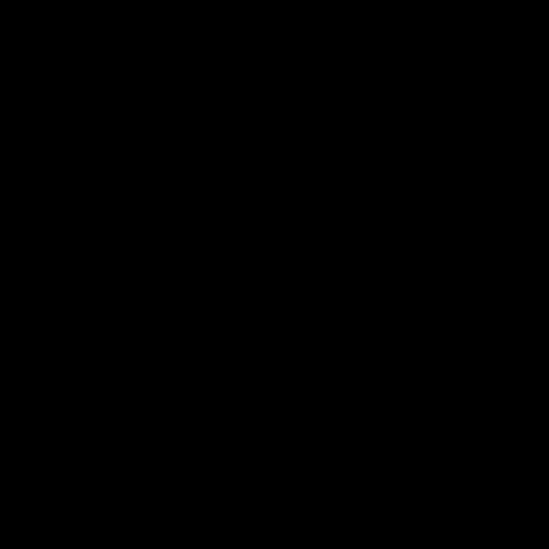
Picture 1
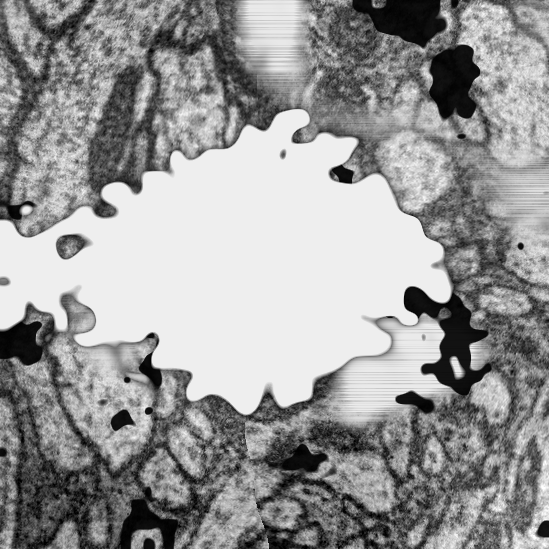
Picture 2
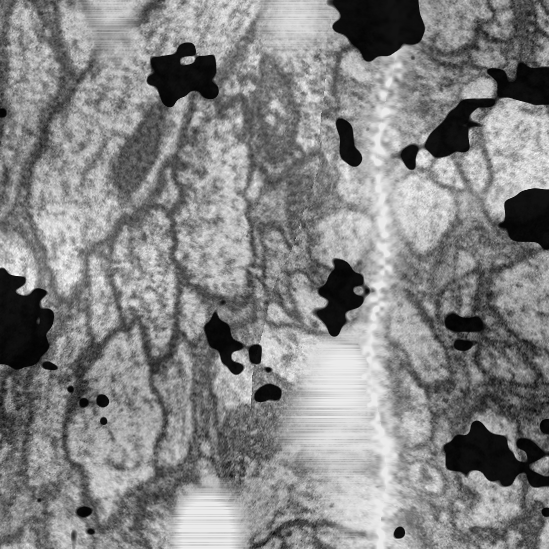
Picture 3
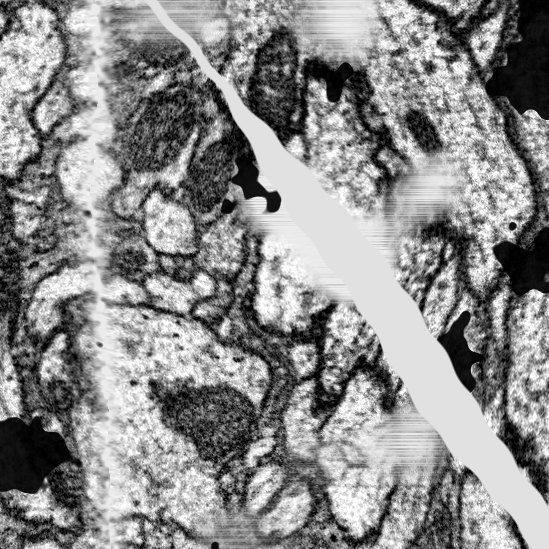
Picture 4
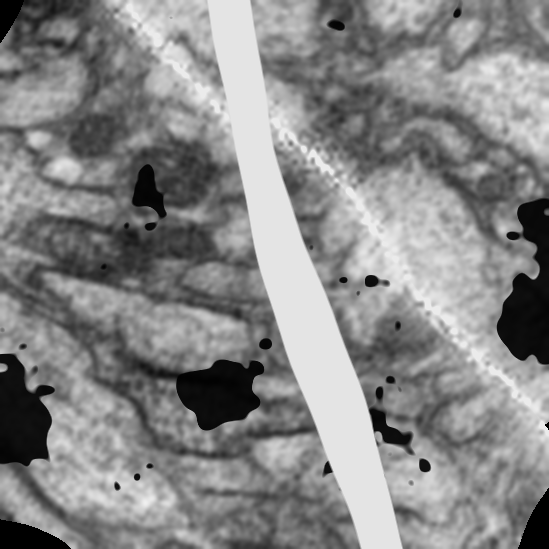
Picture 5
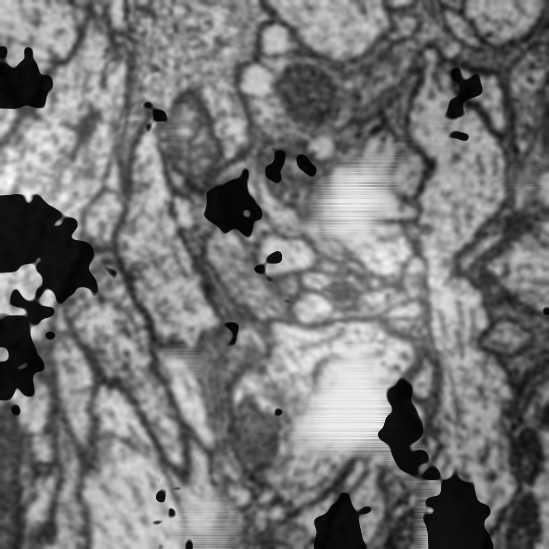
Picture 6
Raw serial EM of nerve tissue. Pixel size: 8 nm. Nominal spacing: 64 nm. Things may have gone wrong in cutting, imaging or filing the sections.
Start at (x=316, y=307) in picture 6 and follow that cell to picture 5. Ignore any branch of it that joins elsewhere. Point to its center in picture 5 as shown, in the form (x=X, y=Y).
(x=340, y=226)

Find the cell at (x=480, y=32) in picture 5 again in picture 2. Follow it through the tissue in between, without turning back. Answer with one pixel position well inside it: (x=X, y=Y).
(x=505, y=303)

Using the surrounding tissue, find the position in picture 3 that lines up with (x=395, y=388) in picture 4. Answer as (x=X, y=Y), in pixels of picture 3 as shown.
(x=95, y=366)

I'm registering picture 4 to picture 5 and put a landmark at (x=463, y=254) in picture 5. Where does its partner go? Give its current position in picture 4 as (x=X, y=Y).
(x=134, y=437)

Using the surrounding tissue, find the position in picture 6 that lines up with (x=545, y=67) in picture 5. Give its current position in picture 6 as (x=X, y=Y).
(x=504, y=424)

